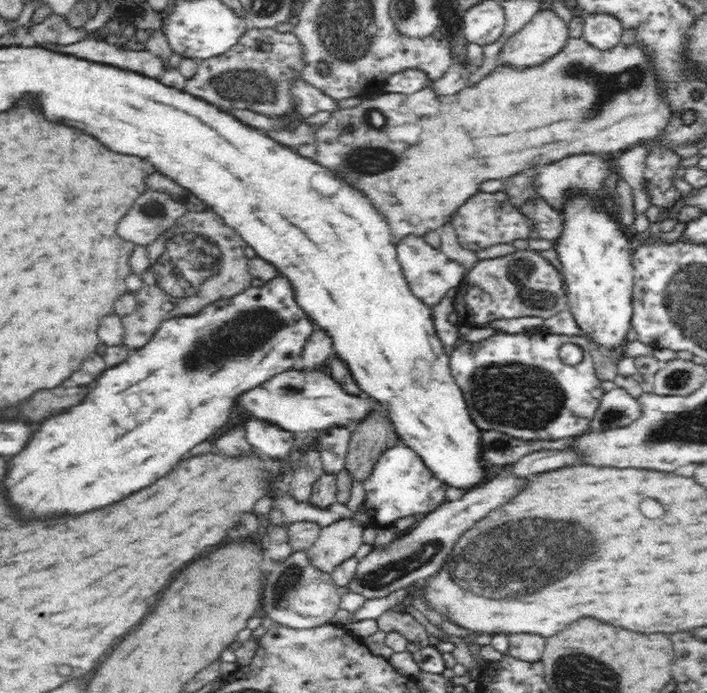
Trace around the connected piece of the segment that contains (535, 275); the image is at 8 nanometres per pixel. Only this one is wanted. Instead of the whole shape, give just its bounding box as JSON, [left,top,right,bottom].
[452,250,568,327]

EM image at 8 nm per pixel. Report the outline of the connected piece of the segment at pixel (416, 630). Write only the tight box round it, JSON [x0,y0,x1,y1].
[375,612,429,653]

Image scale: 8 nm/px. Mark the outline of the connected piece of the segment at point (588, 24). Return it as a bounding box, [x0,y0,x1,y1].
[582,12,625,50]

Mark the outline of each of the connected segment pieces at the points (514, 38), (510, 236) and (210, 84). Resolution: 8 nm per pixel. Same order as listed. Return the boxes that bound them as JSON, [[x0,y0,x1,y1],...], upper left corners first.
[[503,7,569,66],[451,190,532,252],[185,29,307,121]]

